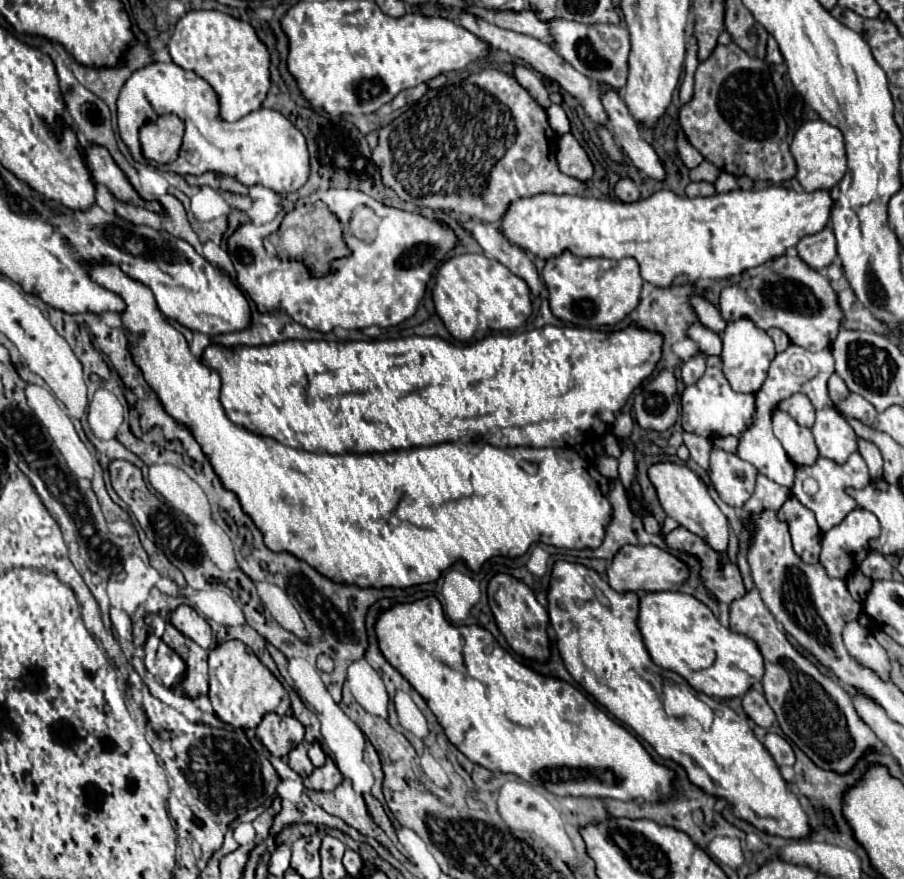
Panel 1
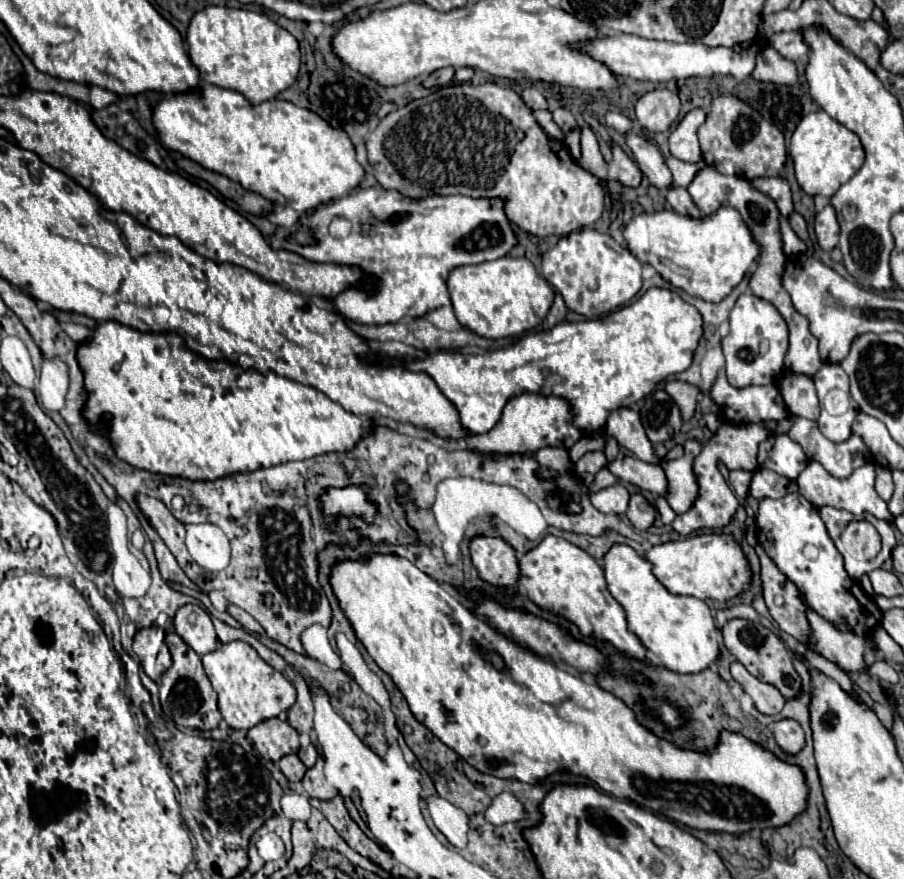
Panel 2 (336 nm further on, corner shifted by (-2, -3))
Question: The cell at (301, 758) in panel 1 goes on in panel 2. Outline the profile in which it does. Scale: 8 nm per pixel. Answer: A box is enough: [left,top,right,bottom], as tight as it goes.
[280,755,306,783]

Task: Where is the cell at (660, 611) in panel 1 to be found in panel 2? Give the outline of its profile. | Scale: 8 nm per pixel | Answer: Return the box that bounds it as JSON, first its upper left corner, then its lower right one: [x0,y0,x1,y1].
[604,545,720,673]

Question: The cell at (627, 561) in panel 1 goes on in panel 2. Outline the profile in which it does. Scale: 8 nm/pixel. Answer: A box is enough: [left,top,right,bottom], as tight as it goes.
[642,535,750,601]

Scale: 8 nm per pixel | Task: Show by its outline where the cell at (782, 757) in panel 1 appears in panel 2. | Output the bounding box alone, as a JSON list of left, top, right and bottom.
[772,719,804,755]

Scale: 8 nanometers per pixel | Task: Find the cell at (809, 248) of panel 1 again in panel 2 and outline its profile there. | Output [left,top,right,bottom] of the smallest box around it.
[814,205,838,251]

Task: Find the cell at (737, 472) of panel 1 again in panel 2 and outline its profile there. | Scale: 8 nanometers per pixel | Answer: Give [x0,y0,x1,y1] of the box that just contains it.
[750,469,790,499]

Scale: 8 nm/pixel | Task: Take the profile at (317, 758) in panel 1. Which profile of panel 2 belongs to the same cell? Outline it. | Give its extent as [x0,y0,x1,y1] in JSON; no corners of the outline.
[298,745,318,767]

